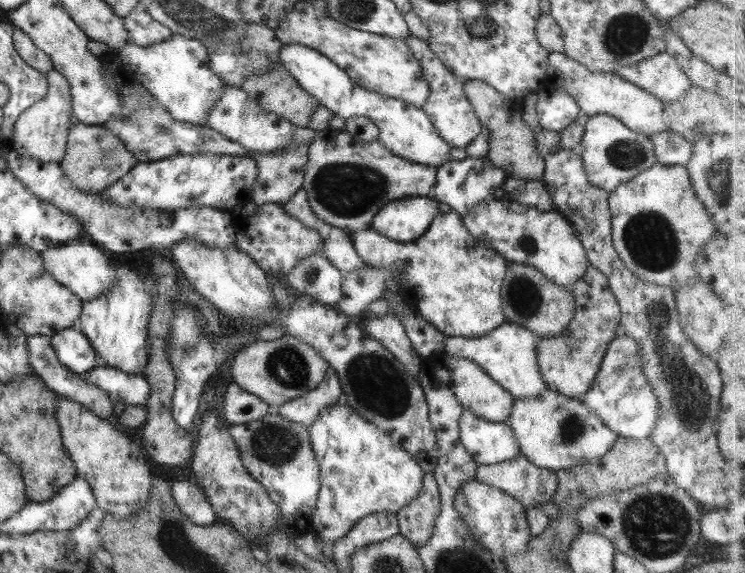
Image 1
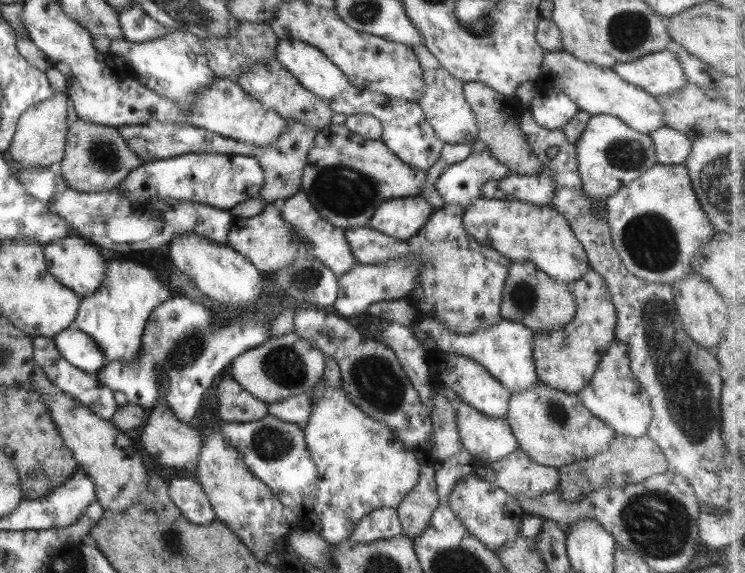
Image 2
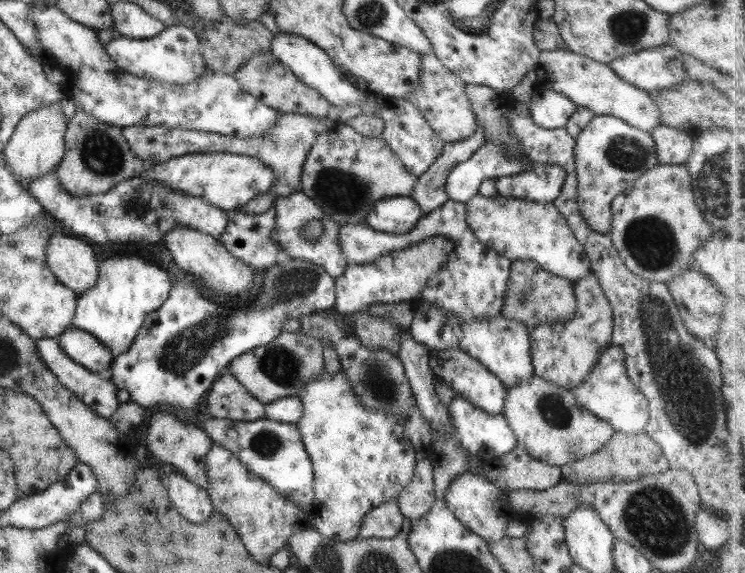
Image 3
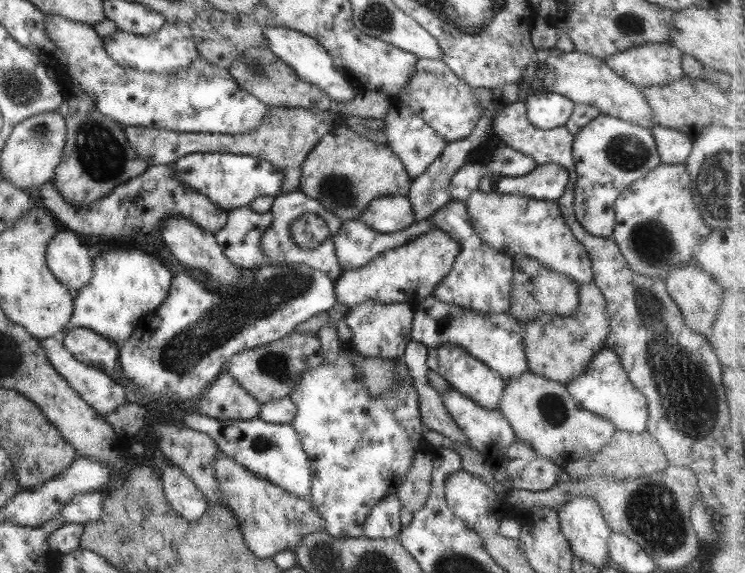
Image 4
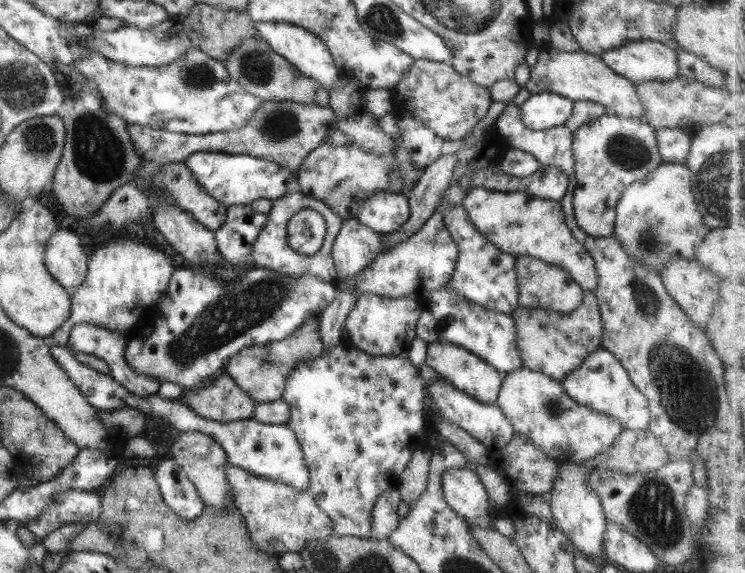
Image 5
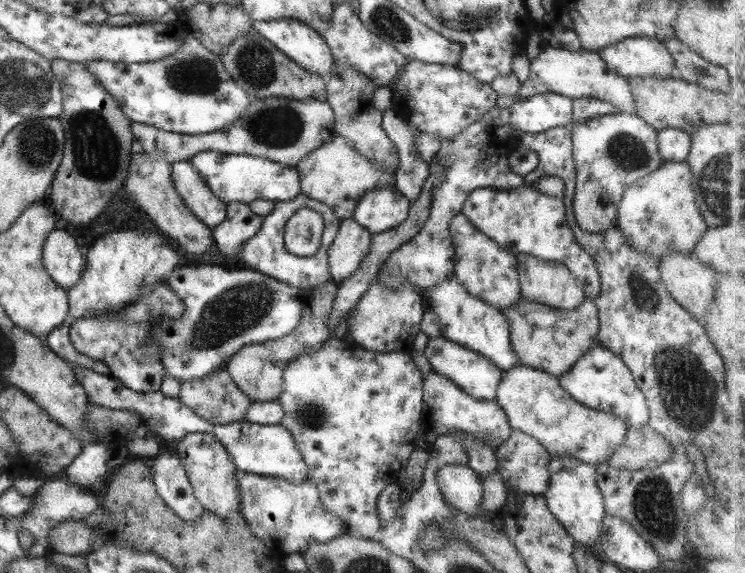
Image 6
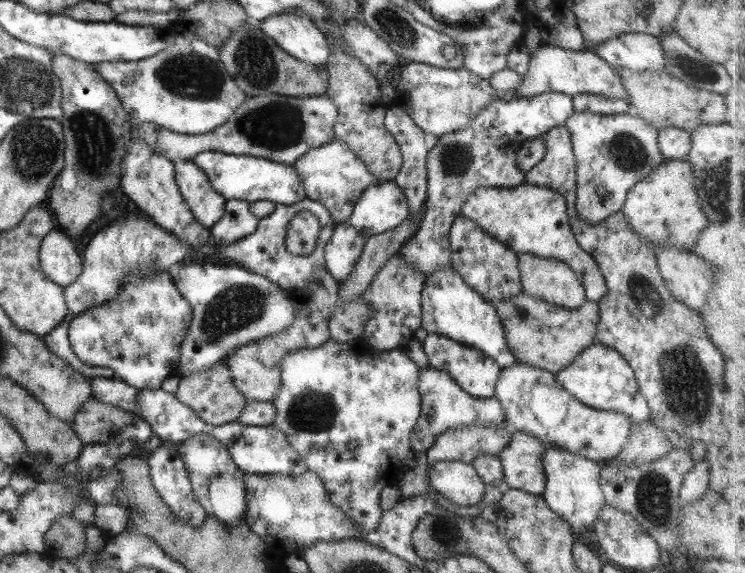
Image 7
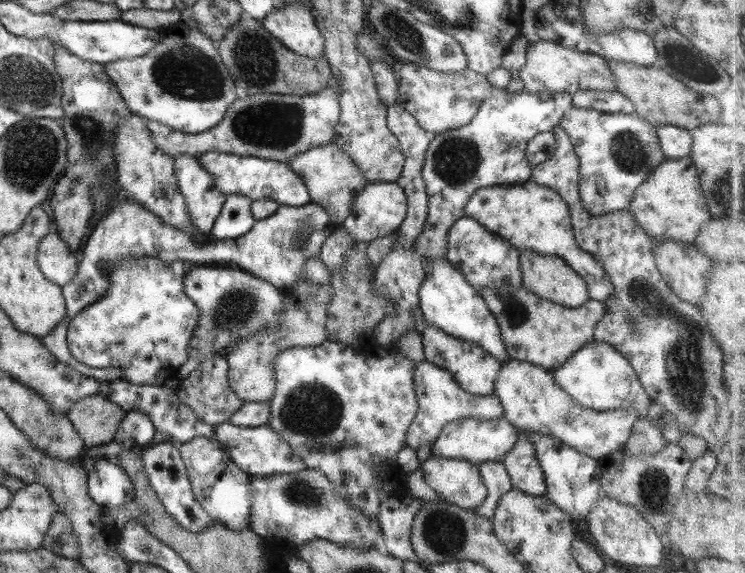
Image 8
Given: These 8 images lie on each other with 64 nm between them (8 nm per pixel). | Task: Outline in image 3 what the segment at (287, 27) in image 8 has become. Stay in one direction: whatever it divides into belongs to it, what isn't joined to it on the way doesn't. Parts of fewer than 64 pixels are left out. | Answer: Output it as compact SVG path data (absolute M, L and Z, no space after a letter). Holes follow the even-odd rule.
M275 32L270 44L270 50L272 55L283 66L289 67L290 71L307 88L317 91L330 106L346 108L346 106L360 106L360 104L367 103L367 100L374 100L374 114L384 124L380 138L386 142L386 145L397 156L397 159L409 174L417 177L421 176L437 159L437 156L441 154L444 142L426 123L424 116L421 116L421 111L407 99L362 93L352 84L349 84L349 81L337 70L337 67L325 52L300 36Z

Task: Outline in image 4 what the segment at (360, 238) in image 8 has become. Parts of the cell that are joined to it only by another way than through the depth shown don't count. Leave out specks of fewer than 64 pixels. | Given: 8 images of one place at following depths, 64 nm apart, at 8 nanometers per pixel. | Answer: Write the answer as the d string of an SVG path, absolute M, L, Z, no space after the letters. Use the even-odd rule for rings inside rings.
M386 195L373 199L358 221L375 232L389 234L413 224L413 209L406 197Z

